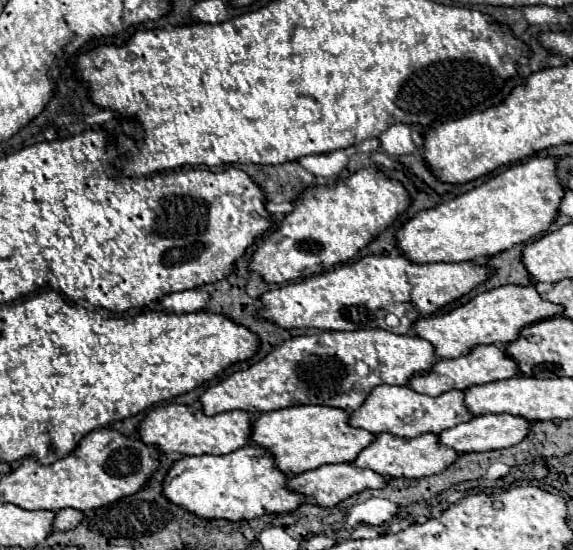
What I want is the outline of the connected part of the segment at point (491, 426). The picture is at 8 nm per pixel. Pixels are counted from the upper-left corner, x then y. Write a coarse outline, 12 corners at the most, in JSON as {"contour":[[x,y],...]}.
{"contour":[[484,414],[440,434],[456,452],[510,448],[530,420]]}

